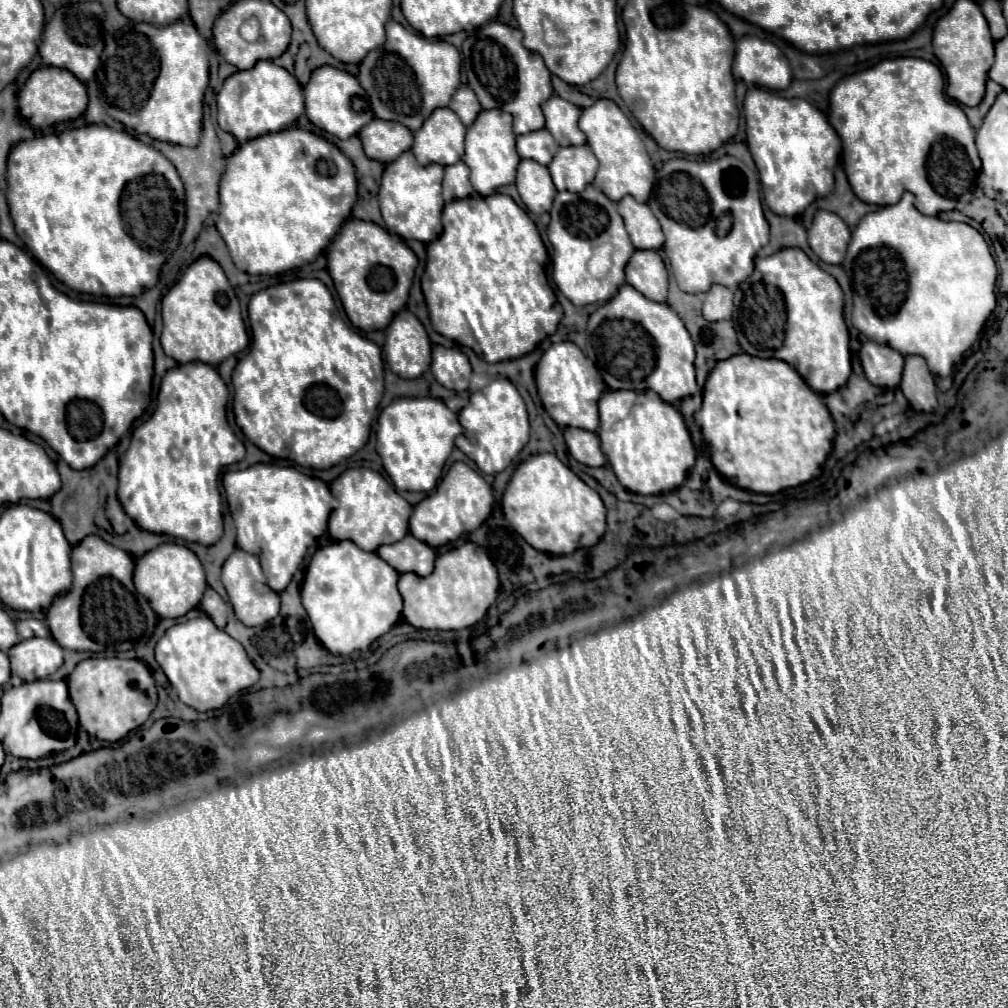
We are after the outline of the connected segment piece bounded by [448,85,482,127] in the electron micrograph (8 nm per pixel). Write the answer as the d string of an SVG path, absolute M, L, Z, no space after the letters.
M460 85L452 99L450 99L450 105L452 111L456 111L456 115L460 117L460 121L468 127L468 123L472 123L472 119L476 119L476 115L482 111L478 99L476 99L476 93L468 87L468 85Z

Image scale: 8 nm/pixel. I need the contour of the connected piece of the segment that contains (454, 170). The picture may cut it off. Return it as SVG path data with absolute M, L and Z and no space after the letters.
M458 161L454 165L444 167L444 183L442 183L442 197L446 203L452 199L464 199L474 193L470 179L468 179L468 167L466 163Z

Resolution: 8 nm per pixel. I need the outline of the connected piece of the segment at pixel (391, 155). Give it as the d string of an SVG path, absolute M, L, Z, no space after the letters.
M372 119L372 123L364 125L360 139L366 155L382 163L390 163L412 147L412 131L402 123L384 119Z

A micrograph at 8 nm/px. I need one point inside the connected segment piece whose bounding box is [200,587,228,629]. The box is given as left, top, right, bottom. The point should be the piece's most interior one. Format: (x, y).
(212, 603)

